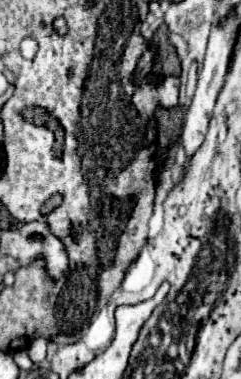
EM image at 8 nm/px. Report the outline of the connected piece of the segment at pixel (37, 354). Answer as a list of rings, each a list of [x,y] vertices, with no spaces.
[[[35,338],[29,348],[27,348],[27,354],[33,362],[43,362],[45,360],[45,346],[47,346],[47,340],[45,338]]]

